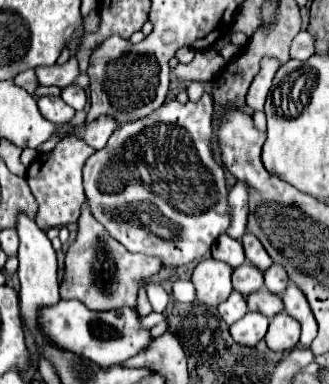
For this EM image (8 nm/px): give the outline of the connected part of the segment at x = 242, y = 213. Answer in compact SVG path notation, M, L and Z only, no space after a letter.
M238 181L230 189L230 207L232 207L232 225L228 227L228 235L234 239L240 239L246 233L246 221L248 221L248 199L250 199L250 187L244 181Z

